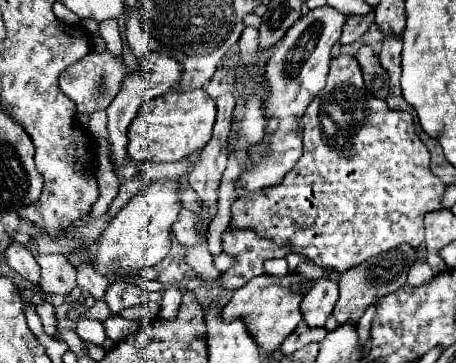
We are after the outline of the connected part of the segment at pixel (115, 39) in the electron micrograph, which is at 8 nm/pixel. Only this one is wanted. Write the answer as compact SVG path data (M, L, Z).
M108 19L99 23L96 31L107 45L107 49L122 58L122 40L117 20Z

